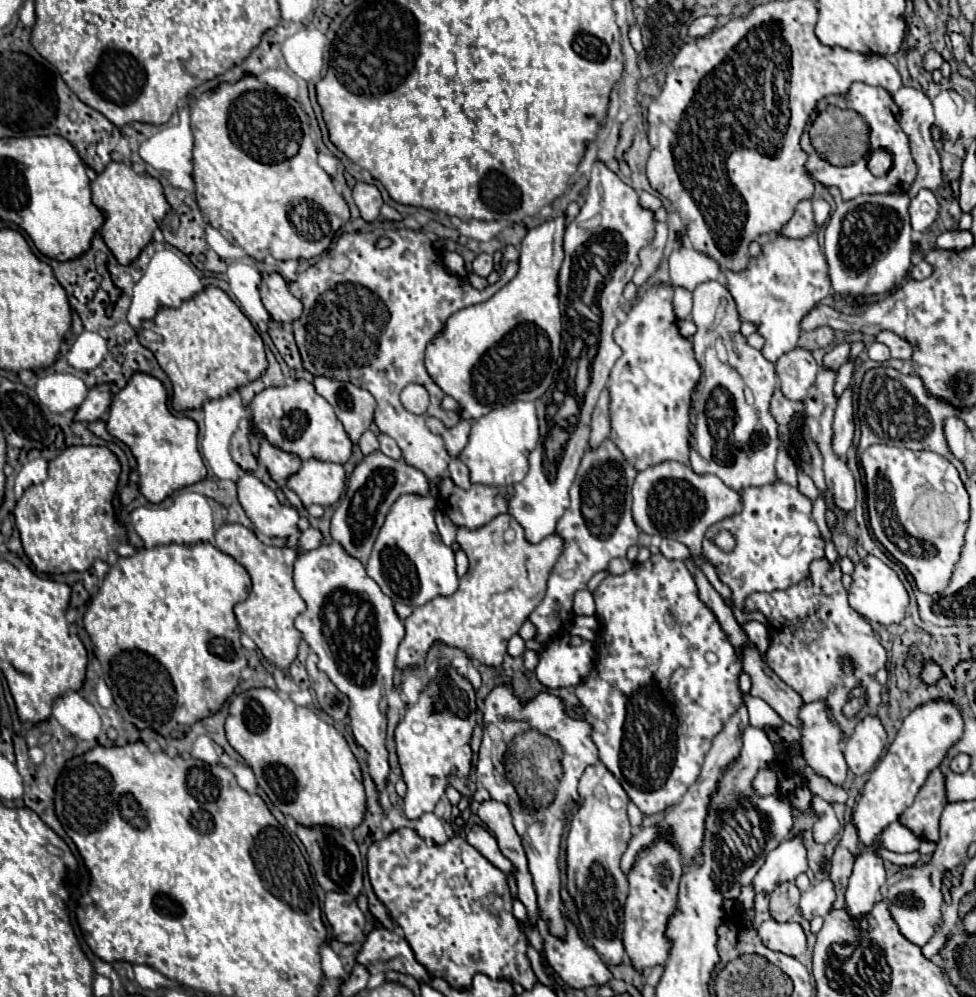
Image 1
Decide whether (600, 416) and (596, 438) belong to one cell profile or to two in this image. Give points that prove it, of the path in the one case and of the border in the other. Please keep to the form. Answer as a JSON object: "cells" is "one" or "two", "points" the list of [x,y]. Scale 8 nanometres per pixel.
{"cells":"one","points":[[602,427]]}

